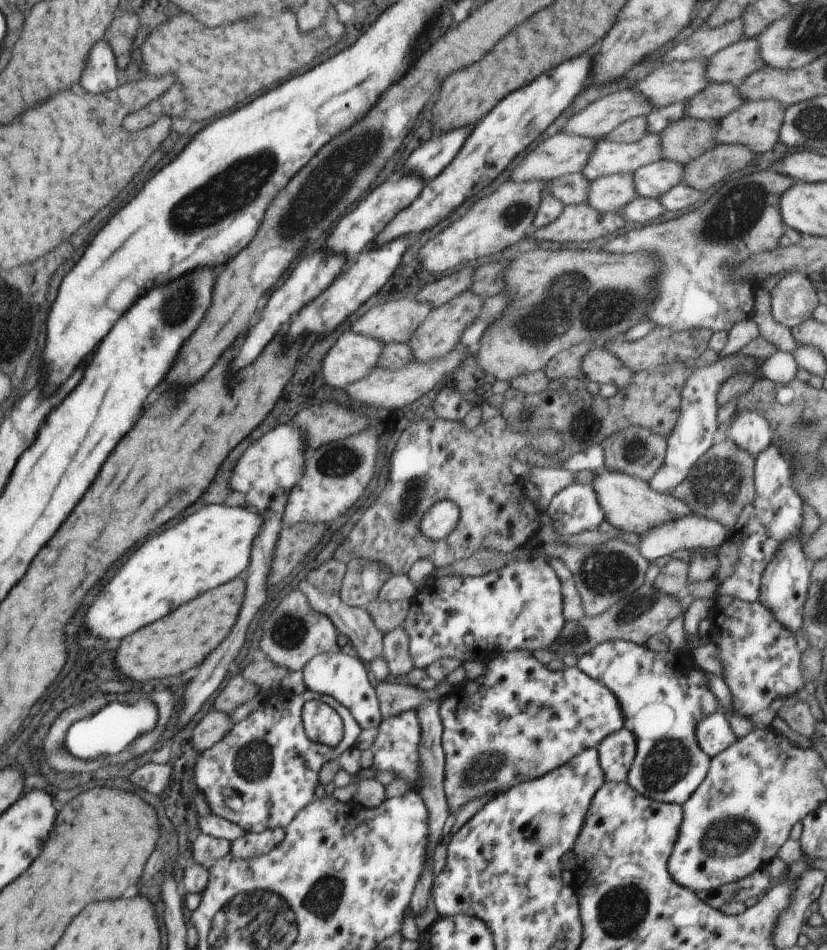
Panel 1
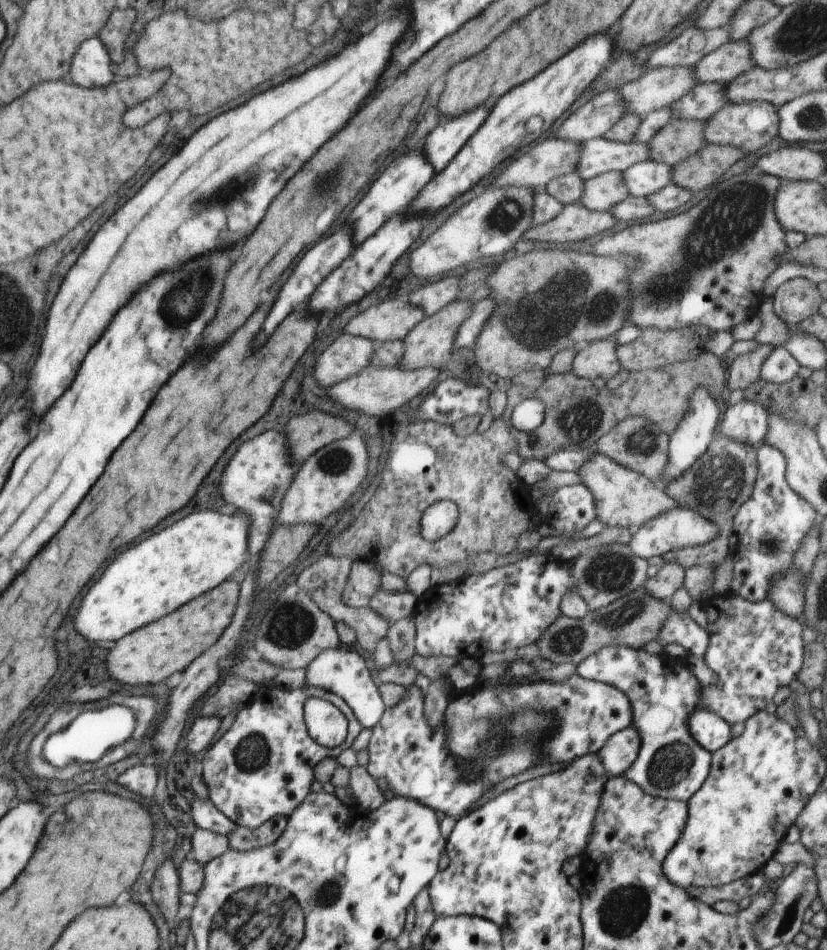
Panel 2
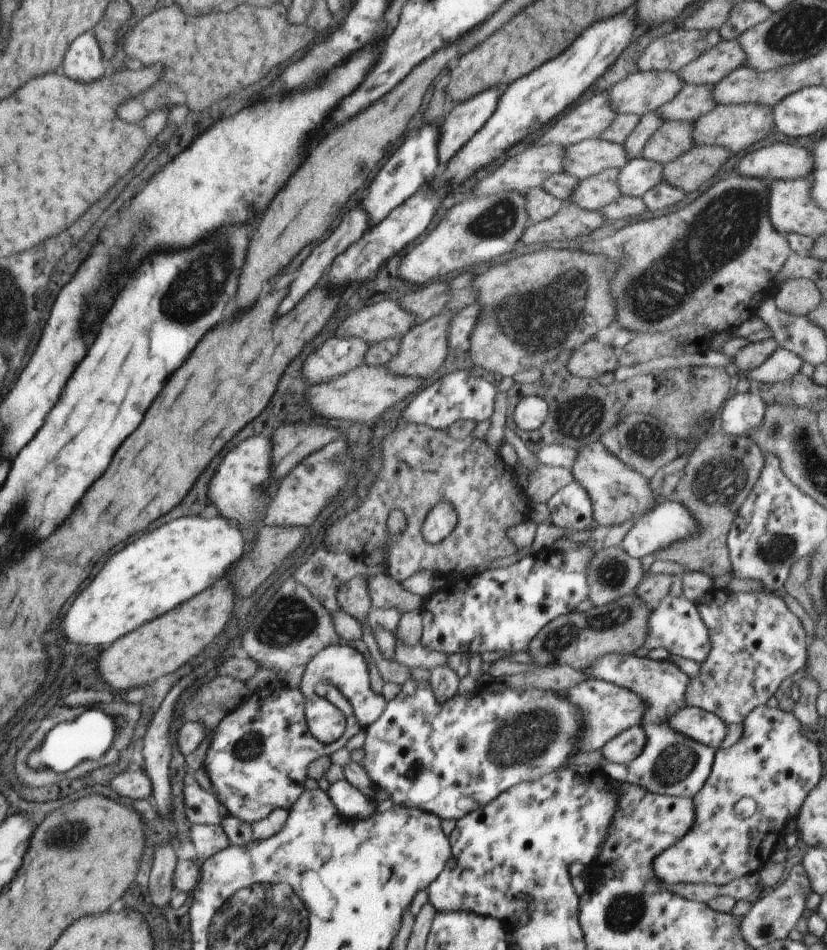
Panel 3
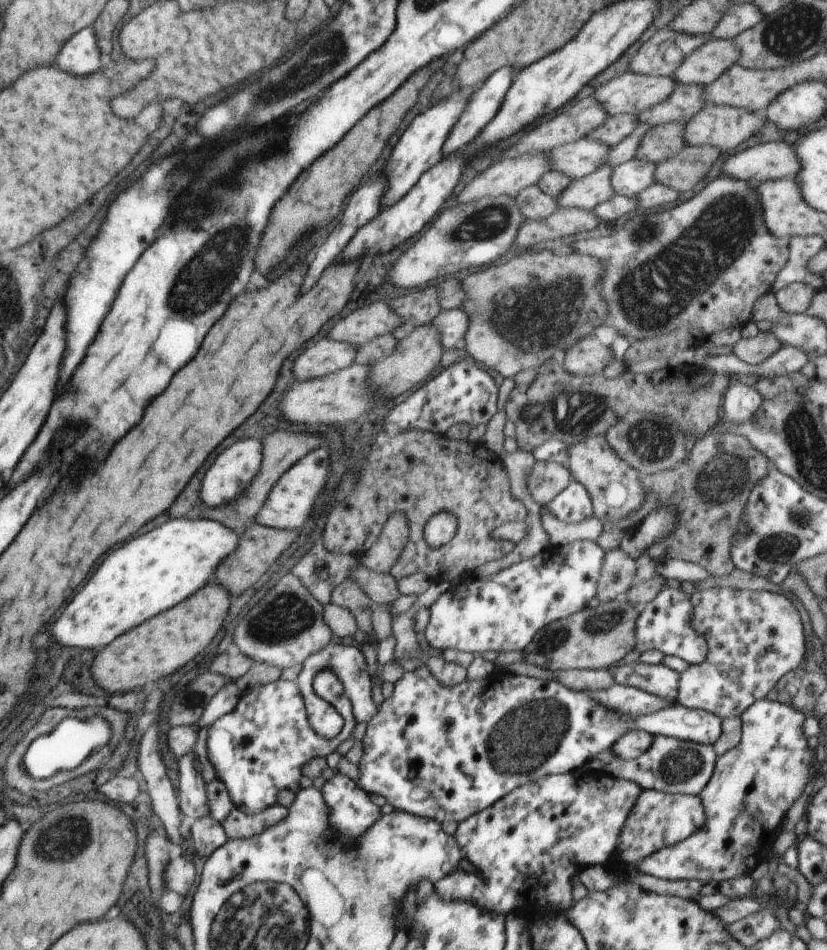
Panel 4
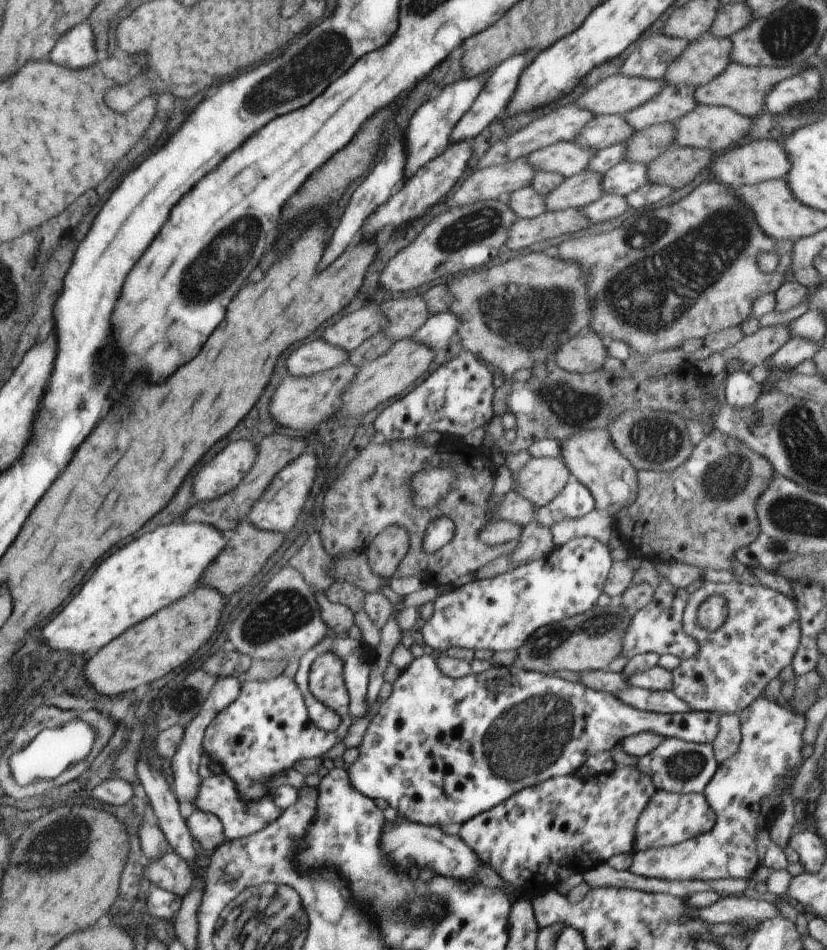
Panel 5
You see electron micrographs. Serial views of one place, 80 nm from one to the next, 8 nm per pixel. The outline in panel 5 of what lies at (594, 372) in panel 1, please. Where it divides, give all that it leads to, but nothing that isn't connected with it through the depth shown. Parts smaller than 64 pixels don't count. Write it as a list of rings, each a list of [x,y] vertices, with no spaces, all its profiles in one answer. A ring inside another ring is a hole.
[[[590,330],[586,336],[576,335],[561,346],[553,359],[564,371],[584,375],[602,368],[607,356],[609,354],[601,337],[596,335],[594,330]]]

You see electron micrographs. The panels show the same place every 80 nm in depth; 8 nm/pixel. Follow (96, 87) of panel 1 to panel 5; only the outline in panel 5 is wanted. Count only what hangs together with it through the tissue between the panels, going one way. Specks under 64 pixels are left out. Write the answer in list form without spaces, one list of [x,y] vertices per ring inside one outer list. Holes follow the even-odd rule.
[[[86,20],[71,28],[51,50],[50,60],[60,62],[60,66],[91,68],[96,62],[95,34],[92,34],[92,29],[86,24]]]

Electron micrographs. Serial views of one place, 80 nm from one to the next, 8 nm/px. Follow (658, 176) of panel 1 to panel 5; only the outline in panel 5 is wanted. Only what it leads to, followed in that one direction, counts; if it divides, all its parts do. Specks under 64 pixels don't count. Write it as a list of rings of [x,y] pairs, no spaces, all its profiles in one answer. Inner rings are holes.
[[[624,160],[604,174],[602,186],[606,193],[626,197],[648,182],[648,167],[644,163]]]

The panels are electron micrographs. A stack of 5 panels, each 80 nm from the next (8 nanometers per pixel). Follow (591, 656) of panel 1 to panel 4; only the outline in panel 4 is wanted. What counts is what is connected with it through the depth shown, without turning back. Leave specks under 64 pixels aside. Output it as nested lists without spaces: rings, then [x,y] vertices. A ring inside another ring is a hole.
[[[636,661],[622,666],[614,663],[607,670],[612,672],[617,684],[656,694],[664,700],[676,701],[679,694],[680,673],[662,663],[645,664]],[[658,735],[654,736],[652,746],[639,758],[630,761],[615,759],[604,765],[604,772],[616,778],[636,782],[642,789],[653,789],[667,794],[700,795],[712,777],[717,758],[712,745]]]

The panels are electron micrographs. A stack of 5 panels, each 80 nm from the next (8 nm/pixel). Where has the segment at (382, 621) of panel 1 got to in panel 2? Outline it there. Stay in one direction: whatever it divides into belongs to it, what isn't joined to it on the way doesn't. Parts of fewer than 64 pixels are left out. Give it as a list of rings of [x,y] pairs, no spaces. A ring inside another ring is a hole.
[[[379,589],[372,599],[369,609],[374,608],[380,616],[388,618],[390,625],[402,618],[413,616],[419,597],[407,589],[400,592],[386,592]]]

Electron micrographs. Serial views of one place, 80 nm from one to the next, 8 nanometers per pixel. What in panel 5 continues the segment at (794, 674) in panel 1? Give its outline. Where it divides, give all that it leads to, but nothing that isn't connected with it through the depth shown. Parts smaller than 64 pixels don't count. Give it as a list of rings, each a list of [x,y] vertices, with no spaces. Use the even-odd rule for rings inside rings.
[[[705,581],[703,586],[696,589],[687,600],[683,612],[683,629],[689,637],[694,637],[700,645],[699,653],[691,659],[681,660],[679,668],[672,671],[672,692],[683,700],[692,711],[709,713],[739,714],[758,697],[765,694],[773,678],[780,671],[792,664],[794,655],[800,646],[801,628],[799,612],[796,603],[782,593],[761,584],[748,586],[736,581],[729,583],[713,583]],[[712,595],[724,597],[727,606],[727,617],[716,630],[709,631],[700,626],[697,619],[698,607]]]

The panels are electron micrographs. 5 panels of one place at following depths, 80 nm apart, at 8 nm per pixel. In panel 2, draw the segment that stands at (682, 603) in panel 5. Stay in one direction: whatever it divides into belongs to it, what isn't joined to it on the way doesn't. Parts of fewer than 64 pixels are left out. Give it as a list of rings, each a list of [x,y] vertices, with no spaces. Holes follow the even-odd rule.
[[[674,609],[660,628],[656,641],[664,647],[679,644],[688,655],[696,657],[705,657],[710,642],[707,630],[694,621],[688,611],[678,614]]]

